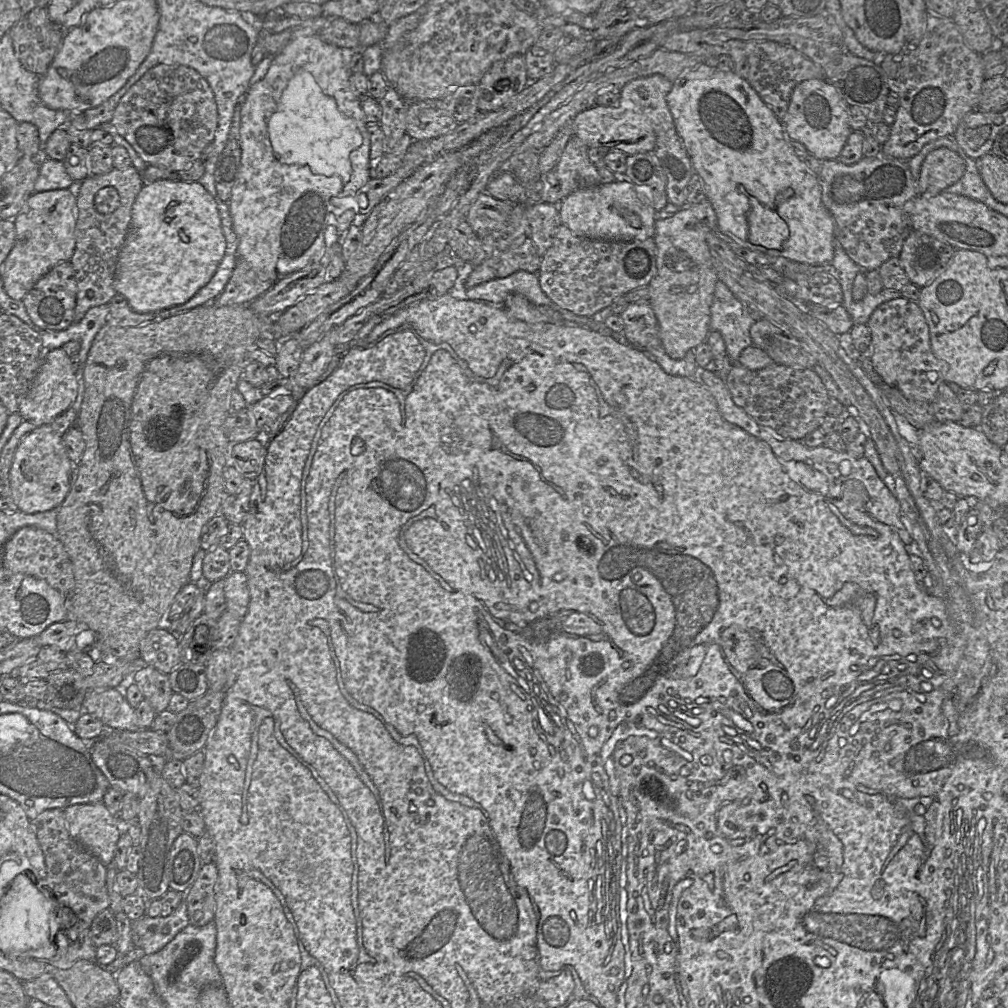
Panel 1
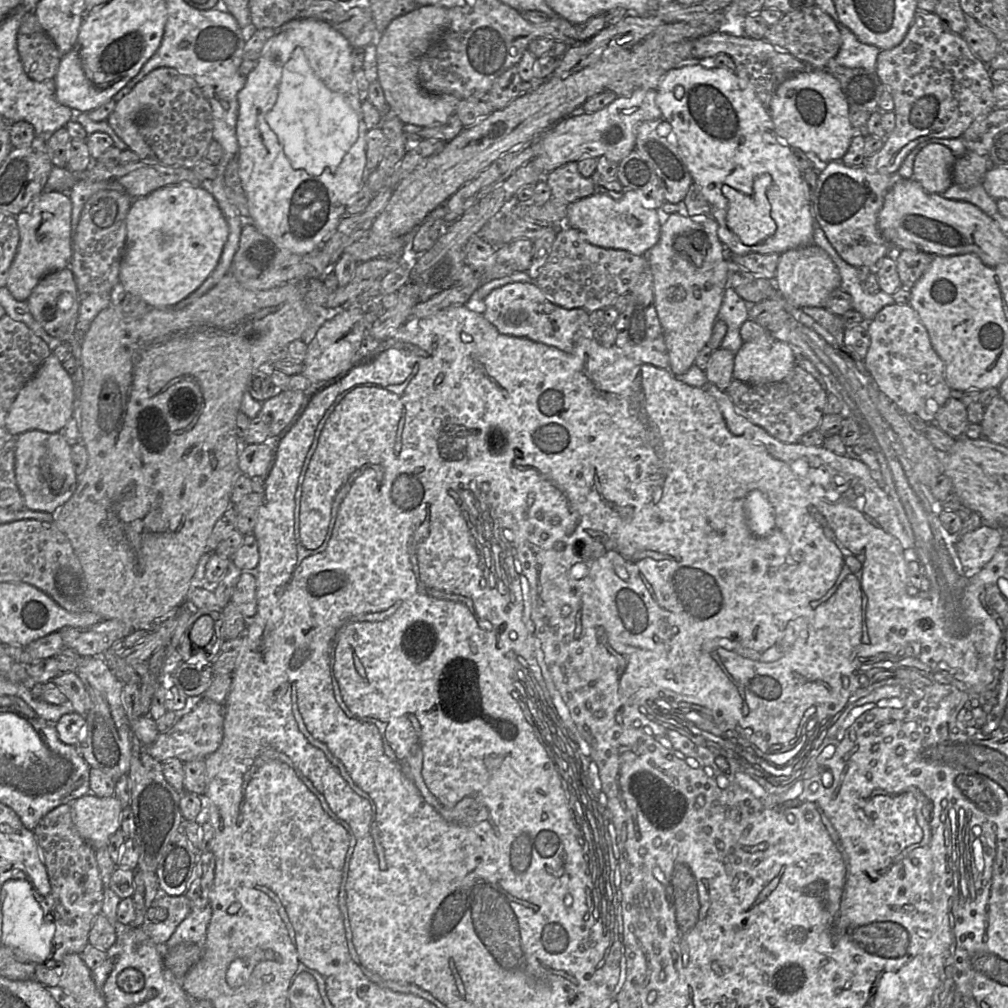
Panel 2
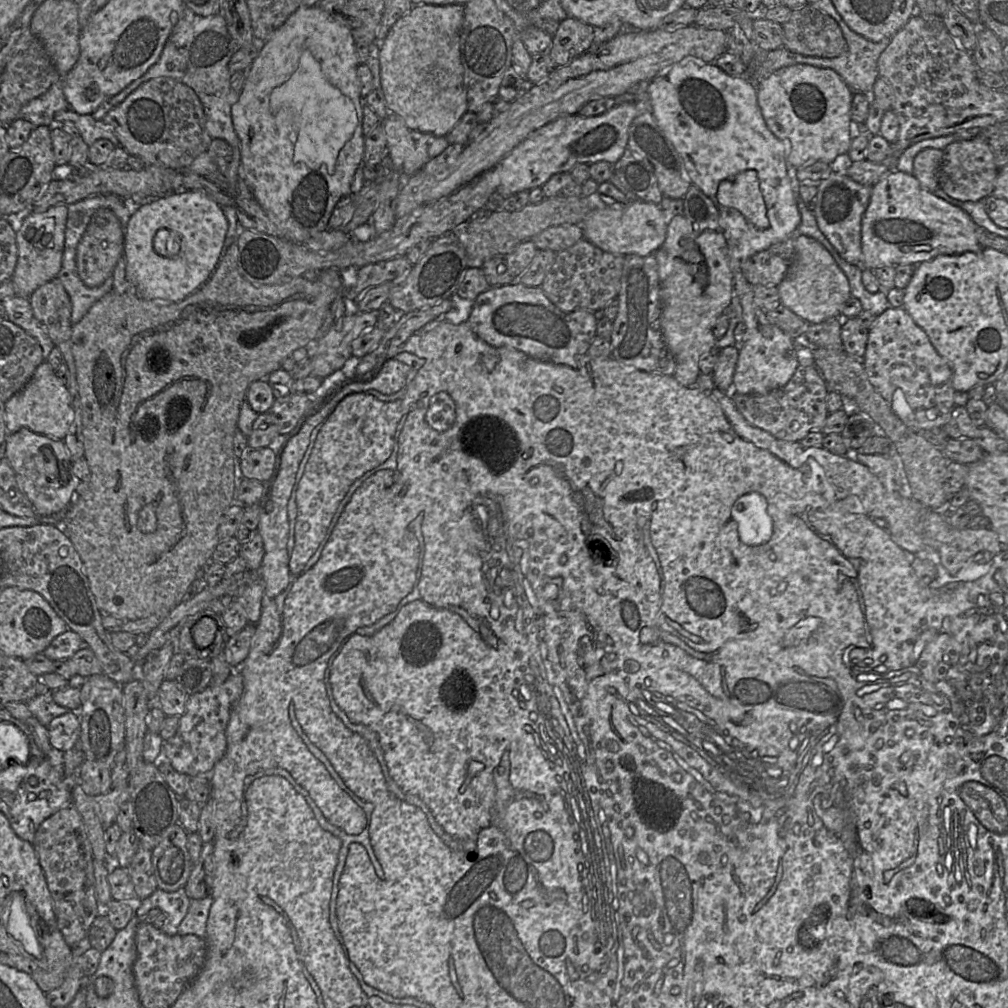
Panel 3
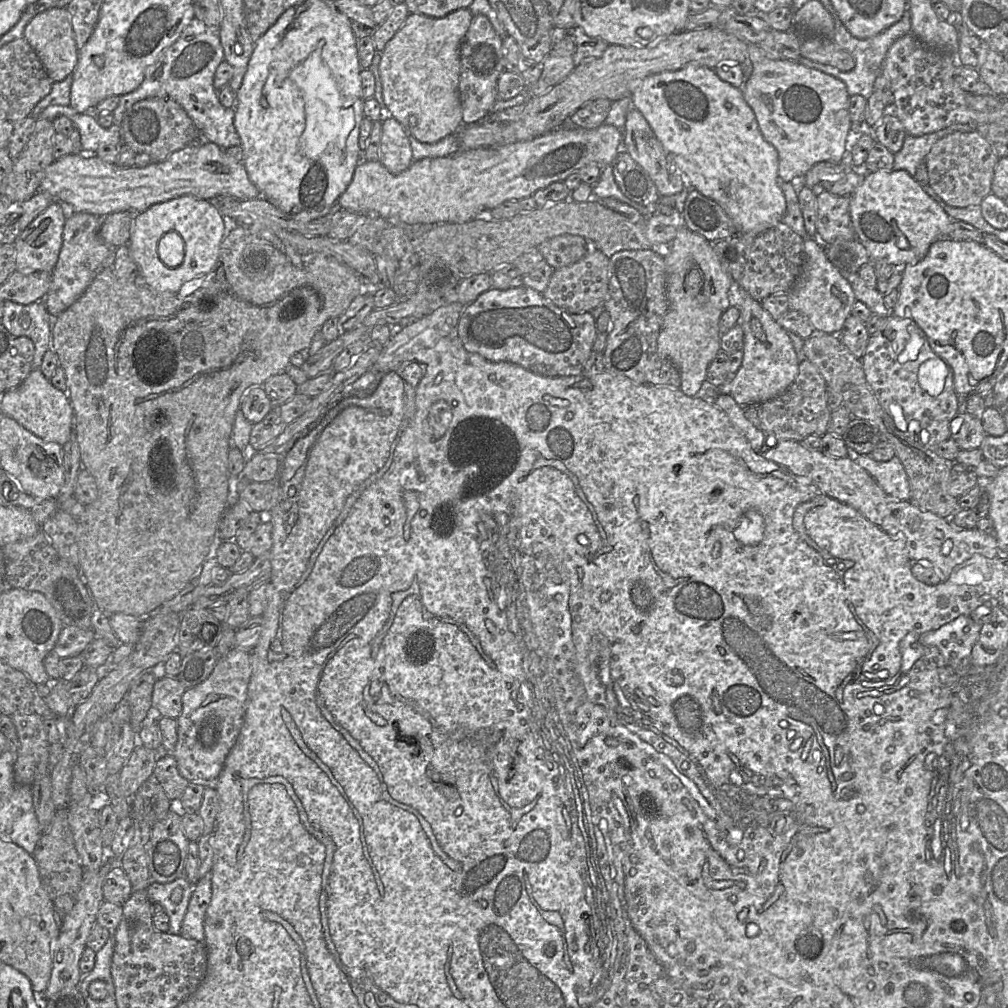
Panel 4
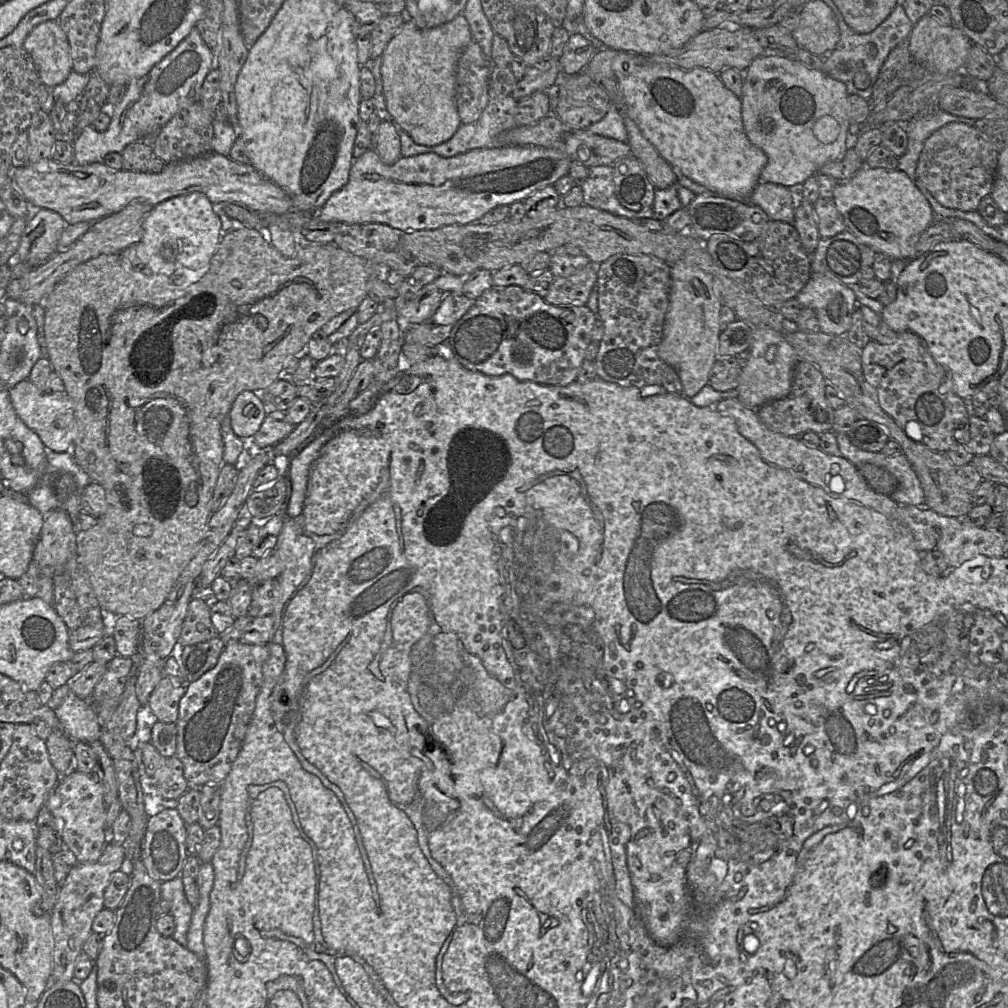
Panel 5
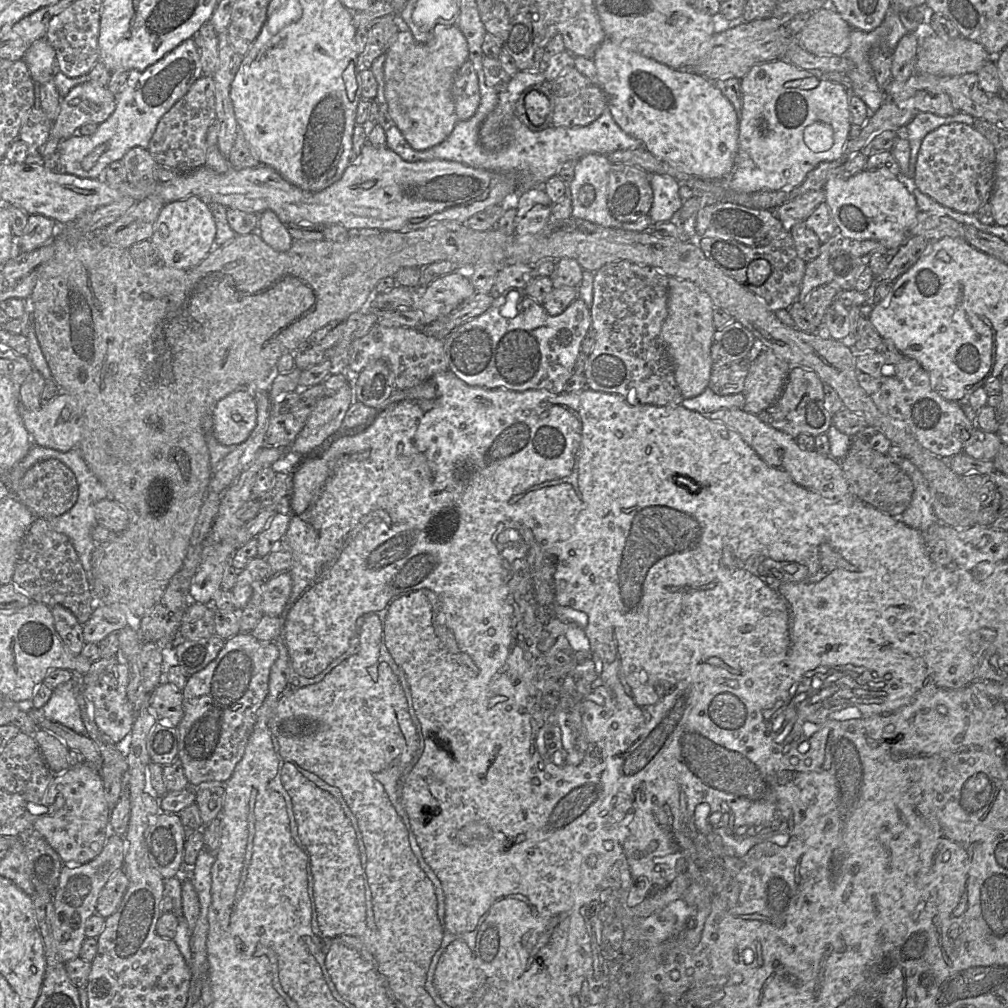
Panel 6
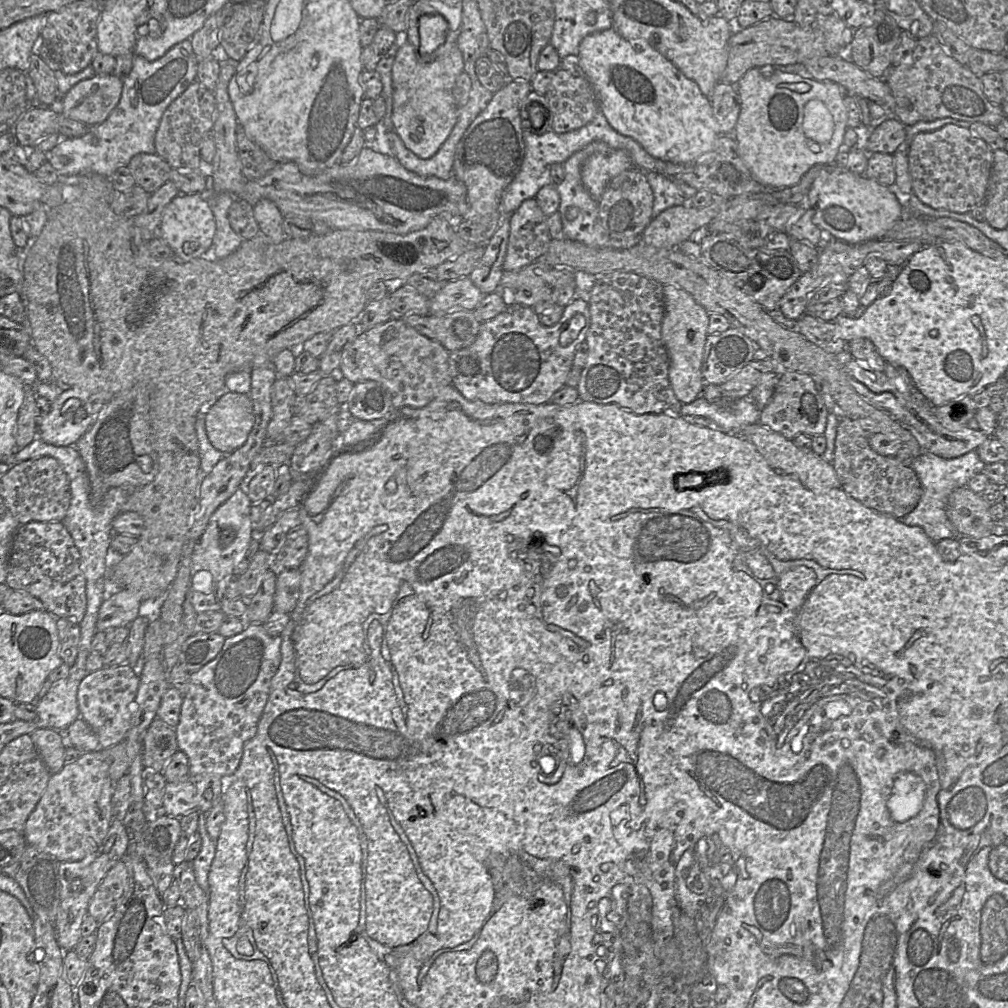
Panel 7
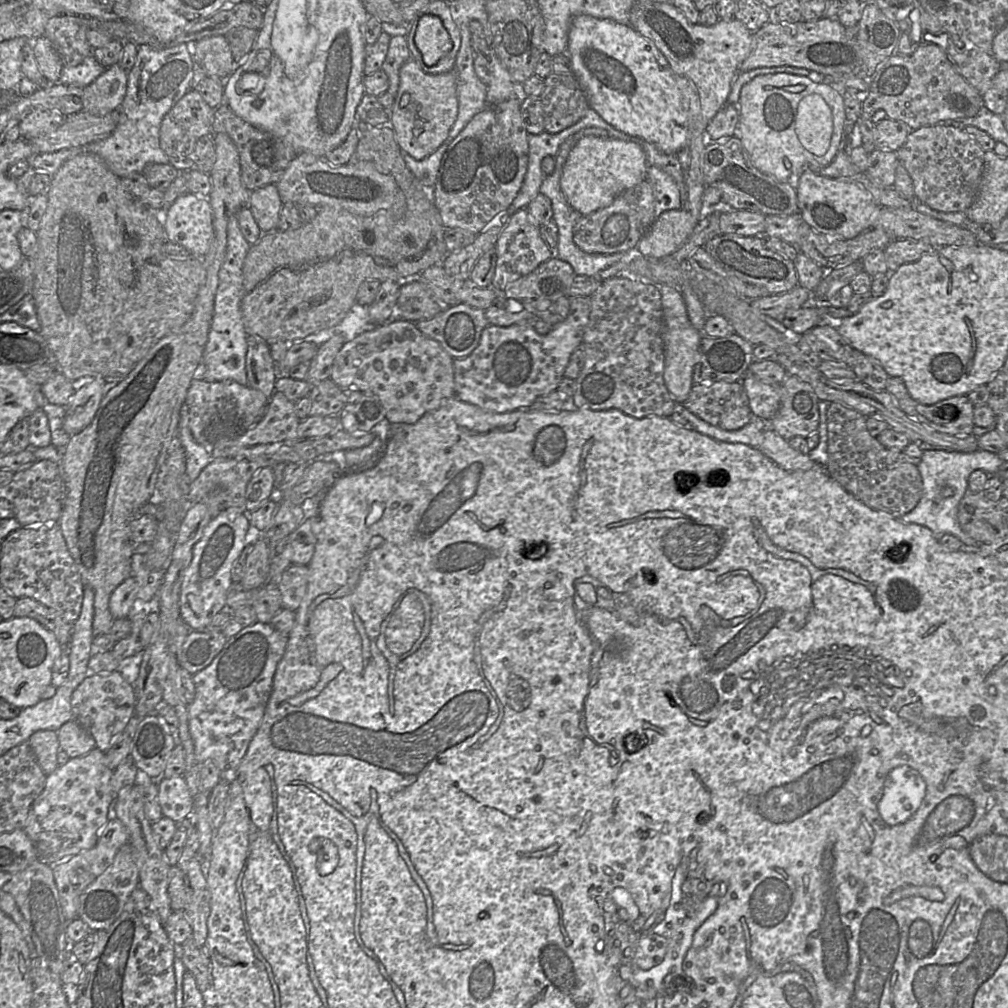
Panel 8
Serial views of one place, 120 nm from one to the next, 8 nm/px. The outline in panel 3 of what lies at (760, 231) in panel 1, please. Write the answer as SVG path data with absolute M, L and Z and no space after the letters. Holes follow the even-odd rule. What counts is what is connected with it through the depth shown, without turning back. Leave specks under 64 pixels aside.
M755 170L741 172L733 180L722 180L717 199L725 207L737 210L758 229L769 227L767 208Z

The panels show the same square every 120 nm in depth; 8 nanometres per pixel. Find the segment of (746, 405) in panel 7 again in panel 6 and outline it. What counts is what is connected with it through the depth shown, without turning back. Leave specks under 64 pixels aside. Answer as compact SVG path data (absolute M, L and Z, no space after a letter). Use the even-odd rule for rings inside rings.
M707 387L700 395L685 398L681 405L691 411L701 414L711 414L720 409L743 409L745 404L744 394L717 395Z

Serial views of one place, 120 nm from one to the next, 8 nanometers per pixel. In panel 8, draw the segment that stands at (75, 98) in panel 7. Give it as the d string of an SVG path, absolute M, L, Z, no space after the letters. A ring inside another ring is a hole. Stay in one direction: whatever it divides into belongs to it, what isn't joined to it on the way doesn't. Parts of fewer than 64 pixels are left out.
M113 65L90 85L83 88L83 111L104 116L117 111L127 91L128 73Z

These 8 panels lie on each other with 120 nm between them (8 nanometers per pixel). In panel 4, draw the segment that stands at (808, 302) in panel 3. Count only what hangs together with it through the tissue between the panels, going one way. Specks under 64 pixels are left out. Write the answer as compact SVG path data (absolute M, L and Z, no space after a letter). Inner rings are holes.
M817 238L804 239L805 261L802 272L788 292L789 309L803 312L815 330L839 334L856 301L852 286L842 273L828 260L824 245Z

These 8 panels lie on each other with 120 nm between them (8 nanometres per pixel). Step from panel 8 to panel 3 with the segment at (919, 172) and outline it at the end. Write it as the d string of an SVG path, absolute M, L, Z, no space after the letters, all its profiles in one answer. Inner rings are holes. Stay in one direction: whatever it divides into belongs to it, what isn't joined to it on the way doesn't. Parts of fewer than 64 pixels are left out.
M980 133L969 140L950 143L943 150L939 169L939 188L959 201L978 201L992 195L999 172L988 140Z

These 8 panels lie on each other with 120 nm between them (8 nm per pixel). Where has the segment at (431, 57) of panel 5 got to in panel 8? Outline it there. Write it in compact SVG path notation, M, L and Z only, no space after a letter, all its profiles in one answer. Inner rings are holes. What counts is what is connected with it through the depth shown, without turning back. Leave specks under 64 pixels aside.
M413 58L403 64L399 75L400 84L389 125L400 149L416 160L423 160L445 142L457 119L457 75L455 71L427 74Z

